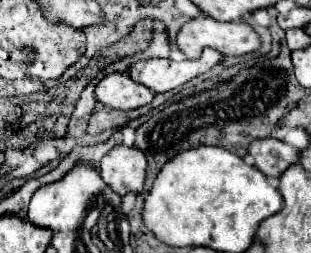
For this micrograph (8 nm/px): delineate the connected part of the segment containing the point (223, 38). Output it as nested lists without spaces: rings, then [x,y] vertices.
[[[198,17],[182,27],[178,33],[178,47],[188,59],[198,59],[206,47],[228,57],[240,57],[258,51],[262,39],[246,21],[222,23],[210,17]]]

